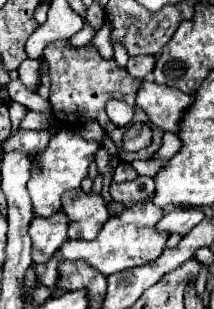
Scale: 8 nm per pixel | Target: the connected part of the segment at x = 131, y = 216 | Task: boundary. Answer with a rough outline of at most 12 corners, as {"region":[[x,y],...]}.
{"region":[[152,198],[112,216],[96,240],[66,240],[38,282],[56,290],[60,260],[104,276],[154,262],[168,232]]}

